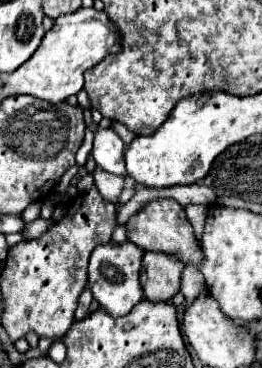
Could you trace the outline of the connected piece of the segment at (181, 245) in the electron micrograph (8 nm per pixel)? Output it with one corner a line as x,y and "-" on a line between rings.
157,199
139,209
127,221
127,237
143,251
157,251
169,257
177,257
185,267
201,267
205,261
203,247
195,237
195,231
187,219
185,209
173,199

